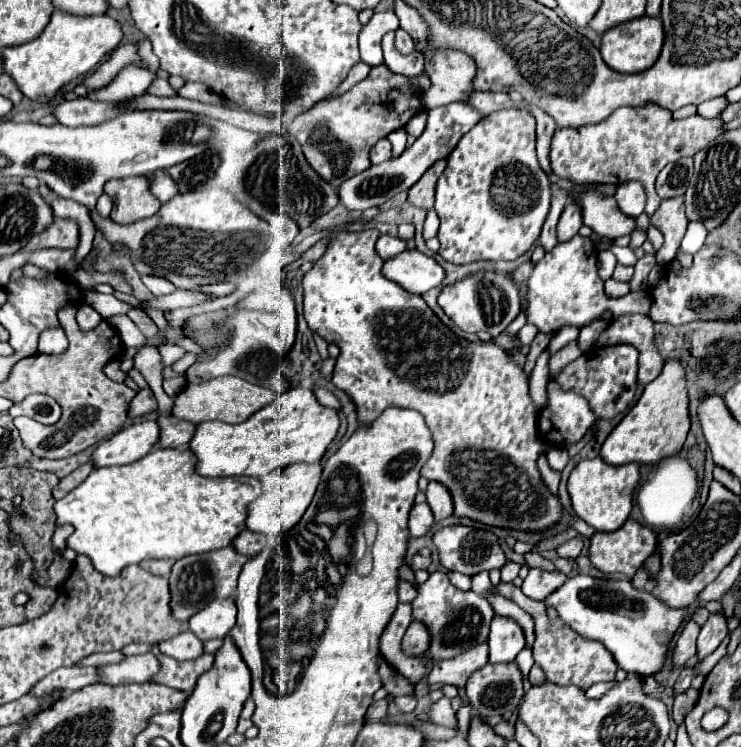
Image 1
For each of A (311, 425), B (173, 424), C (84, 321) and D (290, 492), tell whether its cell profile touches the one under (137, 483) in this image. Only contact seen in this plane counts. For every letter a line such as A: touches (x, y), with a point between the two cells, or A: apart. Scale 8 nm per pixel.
A: touches (202, 474)
B: touches (174, 446)
C: apart
D: touches (252, 502)

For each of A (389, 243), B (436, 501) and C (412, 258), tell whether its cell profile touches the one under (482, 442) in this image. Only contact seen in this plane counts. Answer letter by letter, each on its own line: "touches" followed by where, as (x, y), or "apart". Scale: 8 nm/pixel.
A: touches (376, 250)
B: touches (447, 490)
C: touches (397, 283)

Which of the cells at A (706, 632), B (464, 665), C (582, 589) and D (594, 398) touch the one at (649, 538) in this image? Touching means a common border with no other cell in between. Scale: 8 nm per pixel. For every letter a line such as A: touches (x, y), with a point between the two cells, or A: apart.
A: apart
B: apart
C: touches (620, 576)
D: apart

